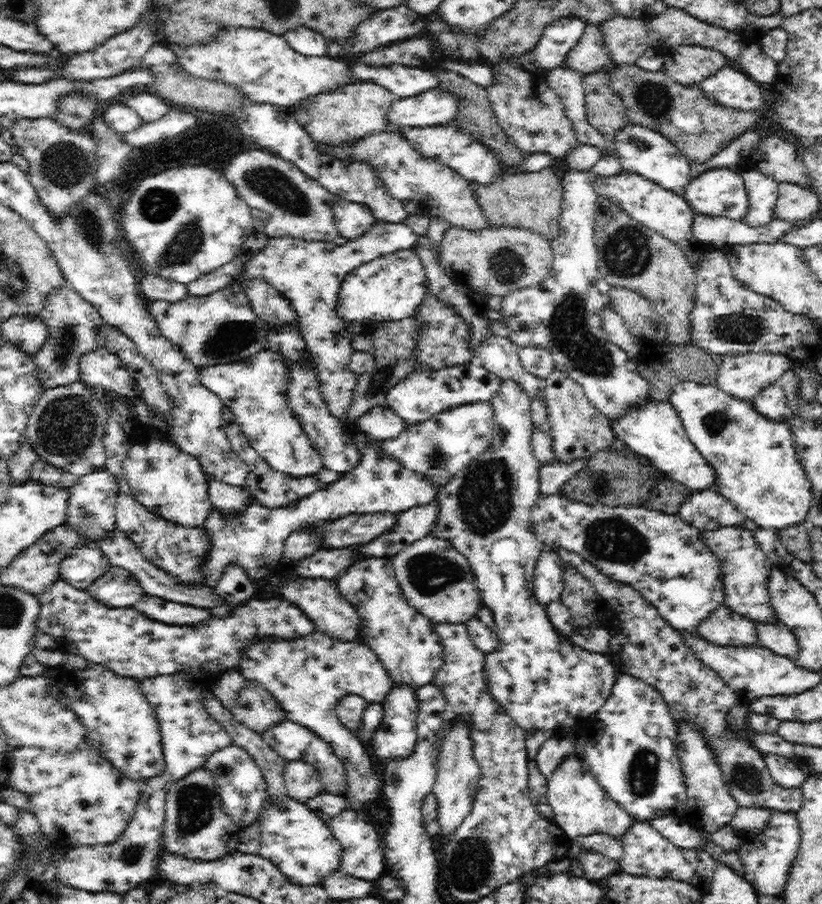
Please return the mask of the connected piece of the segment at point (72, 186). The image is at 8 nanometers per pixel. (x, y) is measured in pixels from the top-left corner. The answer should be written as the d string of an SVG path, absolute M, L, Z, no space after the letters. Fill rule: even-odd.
M20 118L12 120L10 134L16 139L16 152L28 163L29 181L57 218L62 218L80 198L94 192L98 139L88 129L67 129L52 118Z

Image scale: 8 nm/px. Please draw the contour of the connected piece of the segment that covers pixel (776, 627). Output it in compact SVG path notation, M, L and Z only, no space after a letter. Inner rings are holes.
M756 623L756 632L760 647L766 647L774 654L787 656L794 659L798 656L798 642L791 630L788 630L783 623L762 624Z

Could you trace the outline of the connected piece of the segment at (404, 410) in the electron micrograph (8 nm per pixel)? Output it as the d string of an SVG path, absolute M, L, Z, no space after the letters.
M475 362L464 366L452 366L446 370L417 367L400 384L390 390L384 402L406 422L406 425L416 426L444 410L476 402L491 402L499 392L501 382L502 380L496 374Z

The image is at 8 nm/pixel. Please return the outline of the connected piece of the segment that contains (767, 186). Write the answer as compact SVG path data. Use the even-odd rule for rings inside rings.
M737 167L737 171L740 171L745 181L749 198L749 207L742 220L748 226L762 226L774 220L779 182L761 173L758 169L742 170Z

